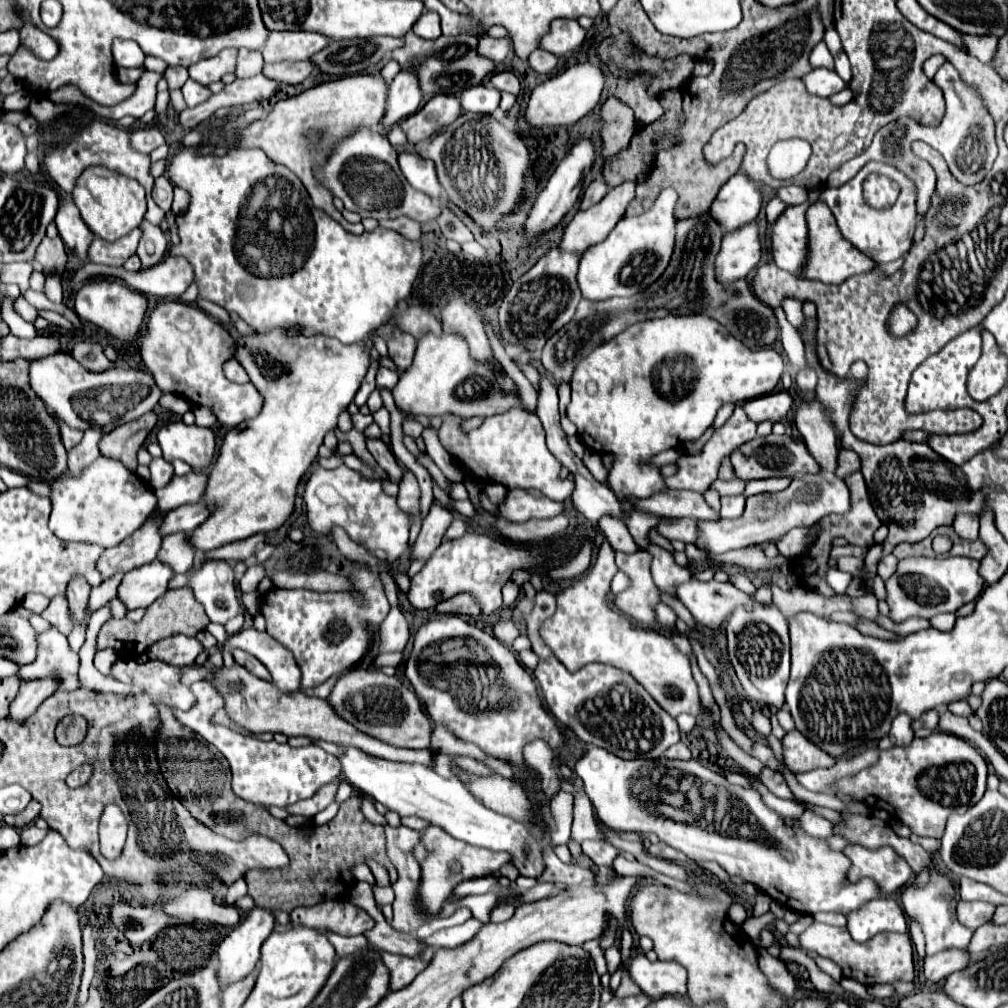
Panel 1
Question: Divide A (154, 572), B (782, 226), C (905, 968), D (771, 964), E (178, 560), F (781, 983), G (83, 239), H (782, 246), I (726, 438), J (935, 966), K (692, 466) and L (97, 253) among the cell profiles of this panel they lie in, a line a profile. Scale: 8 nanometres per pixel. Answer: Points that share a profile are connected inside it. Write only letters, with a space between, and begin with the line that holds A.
A
B H
C
D F
E
G
I K
J
L

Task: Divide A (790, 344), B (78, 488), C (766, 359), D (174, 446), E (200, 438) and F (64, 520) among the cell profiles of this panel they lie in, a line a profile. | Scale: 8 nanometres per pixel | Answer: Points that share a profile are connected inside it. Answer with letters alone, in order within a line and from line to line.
A
B F
C
D E

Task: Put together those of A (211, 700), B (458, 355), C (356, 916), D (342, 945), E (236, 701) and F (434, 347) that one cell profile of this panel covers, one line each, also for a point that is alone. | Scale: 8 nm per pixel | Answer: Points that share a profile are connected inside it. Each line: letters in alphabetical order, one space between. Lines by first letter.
A
B F
C
D
E

